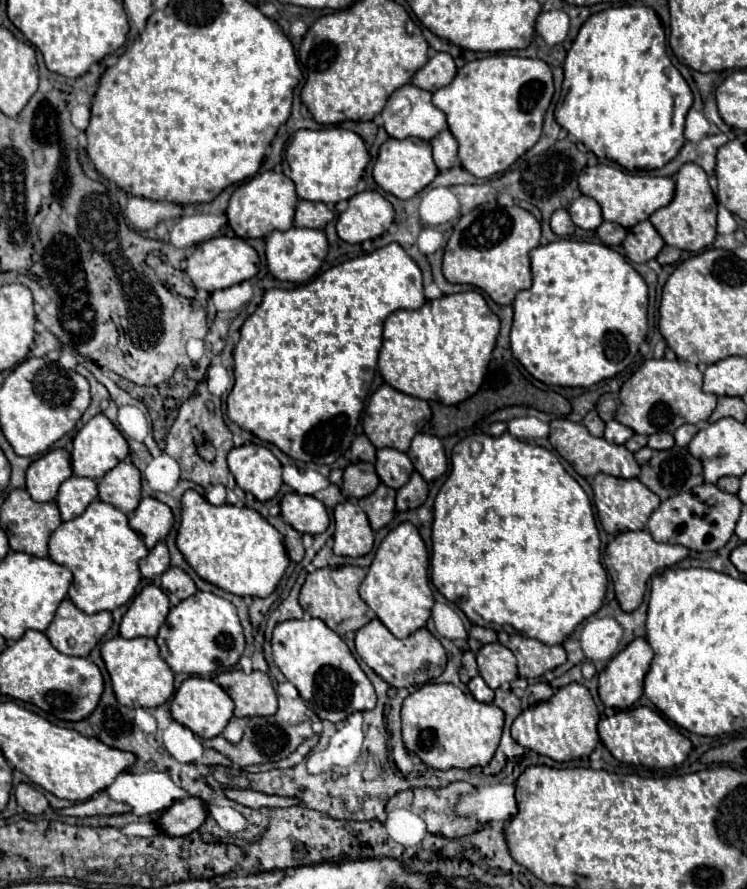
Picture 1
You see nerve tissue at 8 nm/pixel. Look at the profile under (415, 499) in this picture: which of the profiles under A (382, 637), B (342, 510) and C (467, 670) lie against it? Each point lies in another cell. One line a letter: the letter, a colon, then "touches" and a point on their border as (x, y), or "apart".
A: apart
B: apart
C: apart

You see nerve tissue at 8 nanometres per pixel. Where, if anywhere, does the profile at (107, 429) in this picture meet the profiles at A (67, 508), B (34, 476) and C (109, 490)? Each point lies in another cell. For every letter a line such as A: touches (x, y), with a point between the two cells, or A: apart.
A: touches (85, 477)
B: touches (71, 462)
C: touches (111, 468)

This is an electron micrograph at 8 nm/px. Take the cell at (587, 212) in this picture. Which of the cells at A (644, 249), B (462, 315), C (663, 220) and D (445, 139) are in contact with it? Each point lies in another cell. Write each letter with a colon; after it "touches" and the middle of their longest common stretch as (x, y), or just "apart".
A: apart
B: apart
C: apart
D: apart

